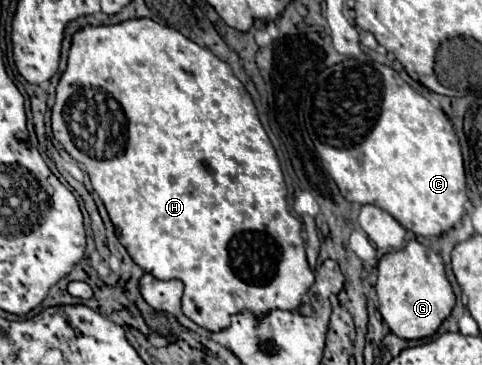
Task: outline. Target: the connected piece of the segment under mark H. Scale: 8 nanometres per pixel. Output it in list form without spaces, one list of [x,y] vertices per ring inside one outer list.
[[[131,18],[111,26],[83,26],[71,38],[69,62],[57,86],[57,100],[51,108],[51,128],[53,136],[61,142],[65,152],[85,168],[91,178],[91,184],[99,198],[103,200],[107,214],[115,226],[119,242],[125,246],[129,256],[137,266],[145,272],[153,274],[159,280],[179,278],[185,284],[183,292],[183,314],[191,318],[195,324],[207,330],[223,330],[229,326],[229,318],[245,308],[253,310],[257,316],[269,312],[273,308],[279,310],[297,310],[301,298],[313,284],[315,276],[305,258],[305,246],[301,240],[301,224],[291,216],[285,202],[285,182],[281,174],[281,166],[277,154],[271,146],[267,132],[263,130],[255,104],[239,82],[239,78],[231,72],[229,64],[219,60],[207,48],[197,46],[189,38],[185,38],[179,30],[153,22],[151,18]]]

